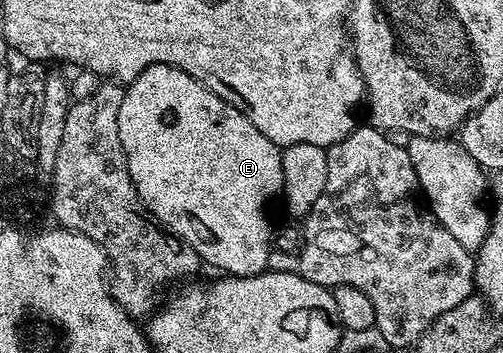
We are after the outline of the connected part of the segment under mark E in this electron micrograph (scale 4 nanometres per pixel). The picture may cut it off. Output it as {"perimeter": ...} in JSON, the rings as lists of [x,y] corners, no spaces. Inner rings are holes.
{"perimeter":[[[157,64],[145,68],[145,72],[124,89],[117,128],[129,176],[148,214],[160,226],[189,244],[206,265],[208,262],[216,266],[219,269],[216,271],[224,275],[240,278],[268,269],[273,225],[267,219],[267,209],[283,189],[283,156],[251,128],[251,123],[234,106],[214,97],[212,91],[193,80],[193,76],[172,66]]]}

